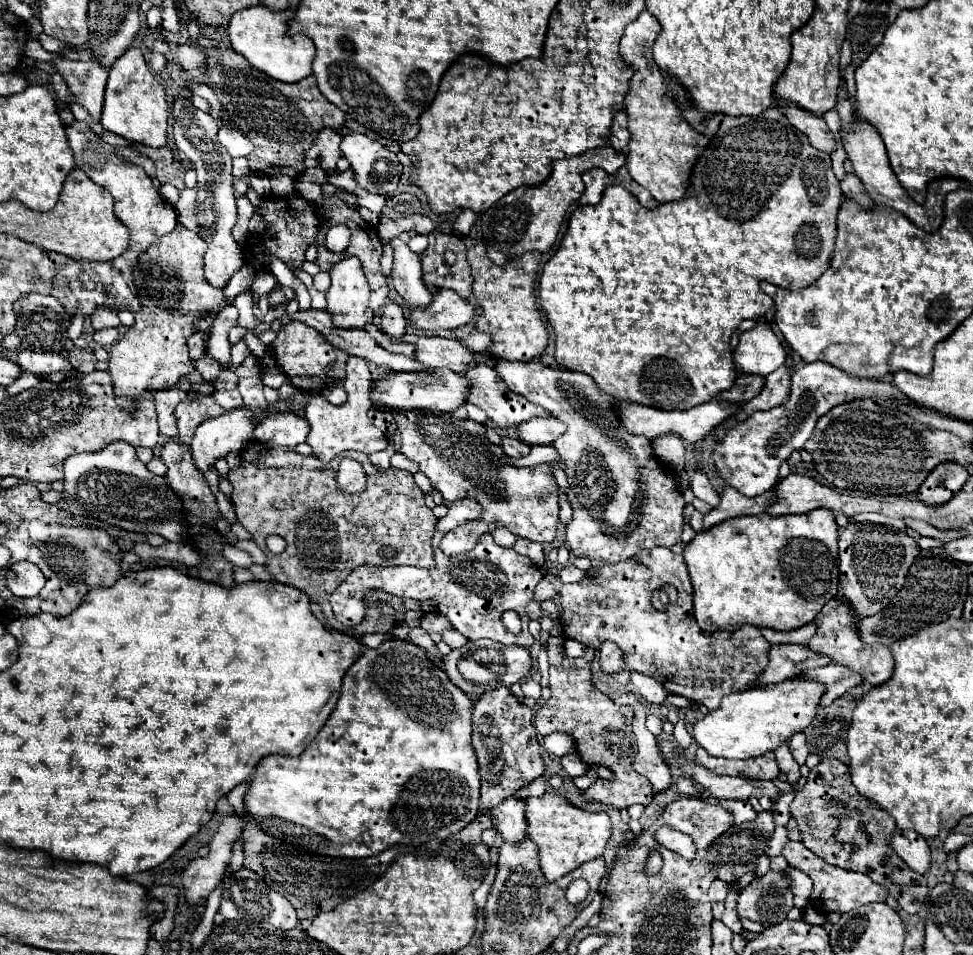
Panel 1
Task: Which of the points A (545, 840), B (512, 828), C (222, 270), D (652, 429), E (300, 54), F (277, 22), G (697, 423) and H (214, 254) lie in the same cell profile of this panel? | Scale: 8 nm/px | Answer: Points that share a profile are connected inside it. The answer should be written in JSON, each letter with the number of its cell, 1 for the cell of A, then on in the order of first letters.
{"A":1,"B":2,"C":3,"D":4,"E":5,"F":5,"G":4,"H":3}

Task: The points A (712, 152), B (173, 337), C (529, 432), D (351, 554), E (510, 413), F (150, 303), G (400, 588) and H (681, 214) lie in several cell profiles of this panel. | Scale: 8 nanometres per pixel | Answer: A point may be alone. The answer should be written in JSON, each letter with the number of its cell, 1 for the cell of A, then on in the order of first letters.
{"A":1,"B":2,"C":3,"D":4,"E":5,"F":2,"G":6,"H":1}

